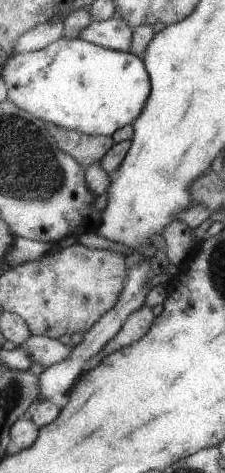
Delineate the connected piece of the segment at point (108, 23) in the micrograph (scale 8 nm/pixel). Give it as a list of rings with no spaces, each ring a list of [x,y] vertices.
[[[113,16],[104,21],[90,21],[79,31],[77,39],[116,51],[128,52],[133,30],[121,18]]]

